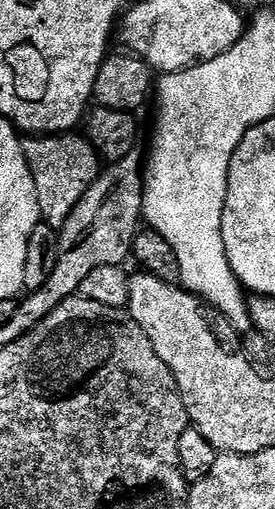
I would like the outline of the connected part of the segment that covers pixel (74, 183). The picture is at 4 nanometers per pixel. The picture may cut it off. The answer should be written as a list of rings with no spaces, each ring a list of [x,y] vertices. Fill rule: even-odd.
[[[76,135],[32,136],[23,141],[26,162],[34,178],[34,190],[38,194],[40,219],[57,230],[63,228],[66,218],[70,218],[70,210],[82,202],[86,190],[90,190],[102,171],[102,161],[91,142],[83,135]]]

